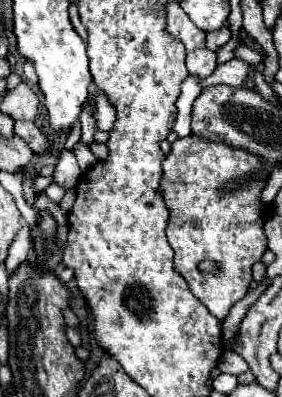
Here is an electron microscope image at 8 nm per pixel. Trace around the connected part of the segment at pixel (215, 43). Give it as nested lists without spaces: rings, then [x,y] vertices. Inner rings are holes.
[[[227,20],[226,24],[222,28],[220,28],[220,30],[207,33],[207,48],[215,52],[217,49],[226,44],[230,40],[232,35],[229,27],[230,24]]]

